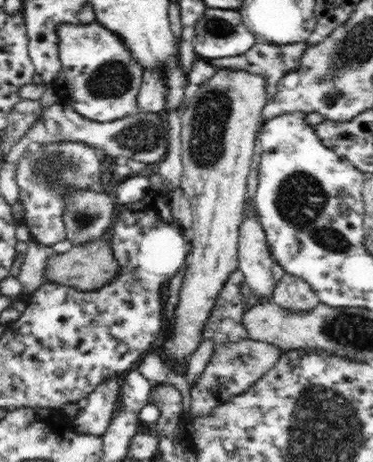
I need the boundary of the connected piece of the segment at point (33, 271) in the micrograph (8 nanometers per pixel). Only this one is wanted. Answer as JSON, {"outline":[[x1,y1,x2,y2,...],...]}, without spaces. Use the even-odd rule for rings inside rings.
{"outline":[[29,240,27,245,24,262,16,278,21,282,23,293,31,295,43,284,42,276,46,259,56,252,52,246,34,240]]}

